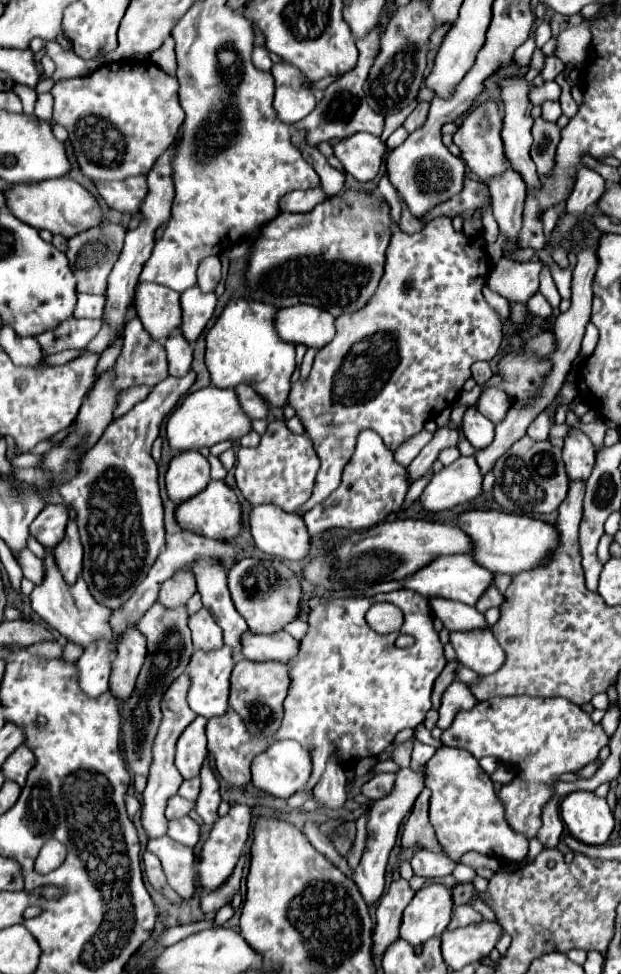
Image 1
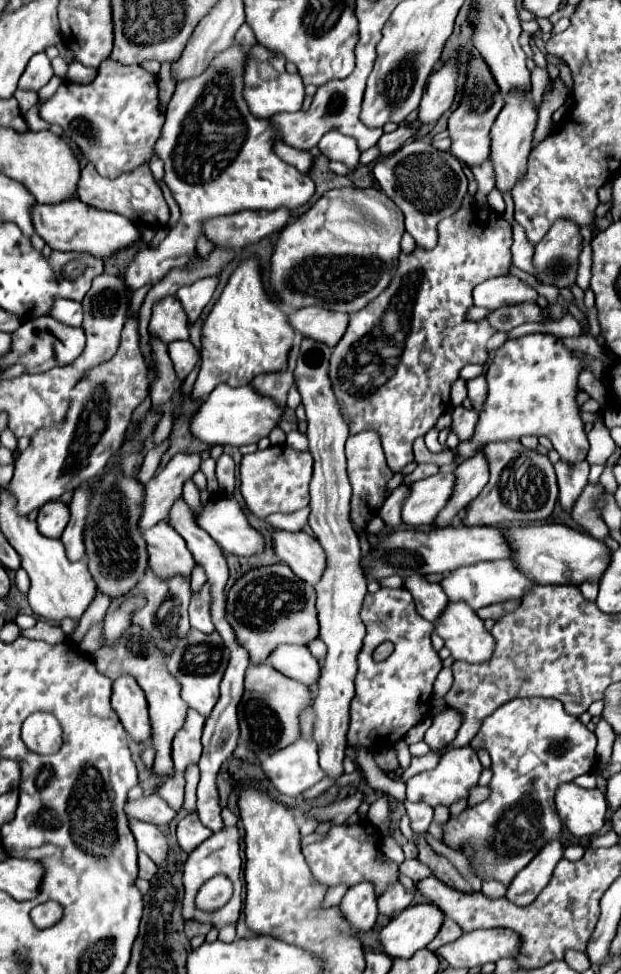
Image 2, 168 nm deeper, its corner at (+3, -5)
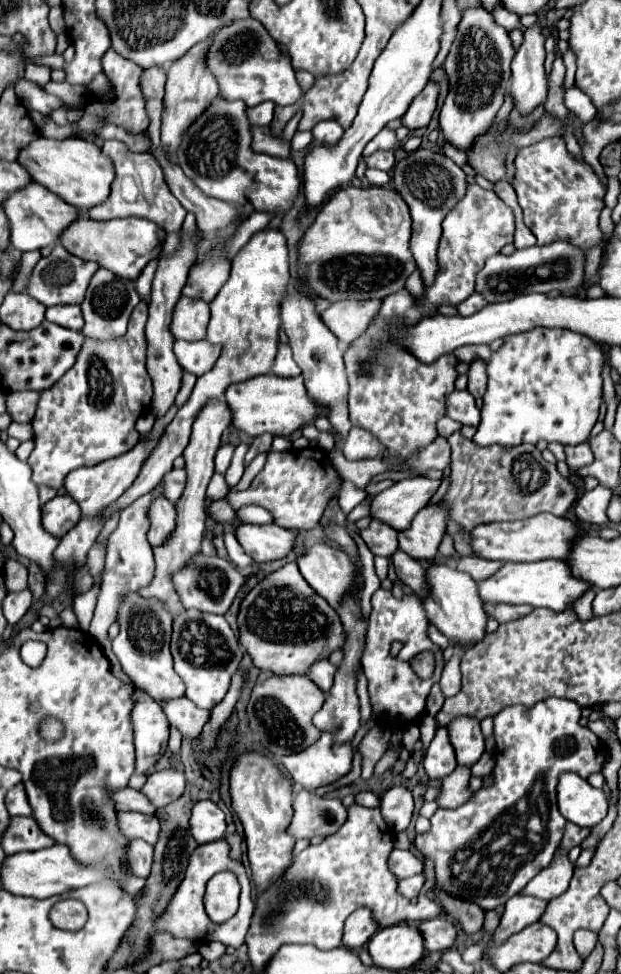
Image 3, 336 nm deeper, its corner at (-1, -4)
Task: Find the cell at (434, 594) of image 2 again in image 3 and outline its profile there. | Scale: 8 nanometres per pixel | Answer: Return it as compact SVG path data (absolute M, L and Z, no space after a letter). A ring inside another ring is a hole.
M397 549L391 555L391 563L395 567L395 573L397 573L399 581L403 581L407 587L411 587L417 597L427 595L429 587L425 583L425 569L423 569L421 563L417 563L409 555L405 555L405 551L401 551L401 549Z

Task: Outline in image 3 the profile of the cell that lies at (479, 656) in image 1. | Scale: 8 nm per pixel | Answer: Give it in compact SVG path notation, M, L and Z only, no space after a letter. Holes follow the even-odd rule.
M431 563L427 567L425 579L429 583L429 595L425 595L421 603L429 623L433 623L449 641L457 641L463 645L471 641L481 641L485 637L487 615L481 597L477 595L477 583L471 579L471 575L457 571L447 563Z

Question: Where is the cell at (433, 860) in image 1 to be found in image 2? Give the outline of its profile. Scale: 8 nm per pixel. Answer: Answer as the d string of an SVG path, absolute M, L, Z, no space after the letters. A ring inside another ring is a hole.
M417 858L405 860L405 862L399 866L399 872L405 874L405 876L409 876L413 882L419 882L419 880L423 880L423 878L427 878L427 876L433 874L433 872L431 872L425 864L421 864L421 860L417 860Z

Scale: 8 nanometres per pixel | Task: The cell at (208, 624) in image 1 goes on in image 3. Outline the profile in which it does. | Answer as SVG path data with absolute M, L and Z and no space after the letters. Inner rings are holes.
M203 553L193 555L193 559L189 559L189 563L185 563L185 567L181 567L181 571L177 571L177 575L173 575L173 587L175 587L183 607L197 607L201 611L217 613L217 615L223 615L231 607L231 603L243 583L245 583L245 575L233 563L229 563L227 559L221 559L217 555L207 557Z

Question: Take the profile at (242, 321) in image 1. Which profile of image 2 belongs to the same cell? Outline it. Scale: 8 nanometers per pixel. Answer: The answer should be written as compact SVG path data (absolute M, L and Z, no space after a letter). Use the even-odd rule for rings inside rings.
M257 260L241 262L203 322L201 370L193 386L193 398L207 396L219 384L245 386L257 374L283 372L293 338L295 332L287 322L287 314L265 294Z

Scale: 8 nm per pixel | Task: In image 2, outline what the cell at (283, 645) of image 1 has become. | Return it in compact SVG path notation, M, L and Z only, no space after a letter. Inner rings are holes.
M281 644L273 650L273 656L269 656L267 664L277 668L281 674L299 680L303 684L315 684L319 662L309 652L307 646L295 646L295 644Z

